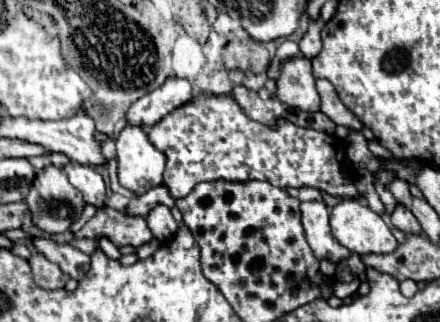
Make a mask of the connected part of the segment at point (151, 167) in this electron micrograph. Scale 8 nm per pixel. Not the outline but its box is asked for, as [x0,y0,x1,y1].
[117,126,165,194]

